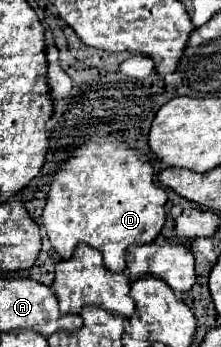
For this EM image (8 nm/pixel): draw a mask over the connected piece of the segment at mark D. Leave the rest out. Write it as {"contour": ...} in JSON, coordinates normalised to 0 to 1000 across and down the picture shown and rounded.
{"contour":[[[421,383],[267,481],[231,522],[195,602],[195,648],[249,723],[312,746],[357,700],[457,723],[511,787],[566,775],[566,718],[602,700],[683,700],[747,648],[756,556],[692,522],[674,452],[584,424],[548,383]]]}

